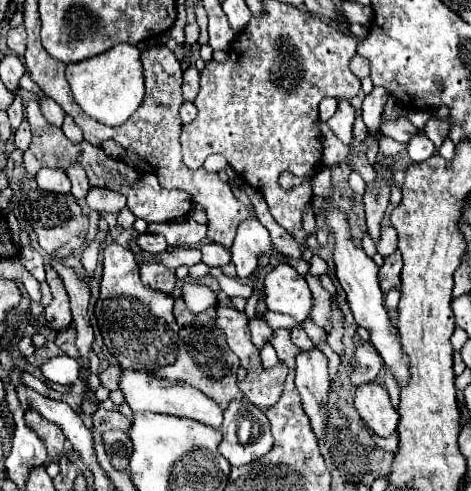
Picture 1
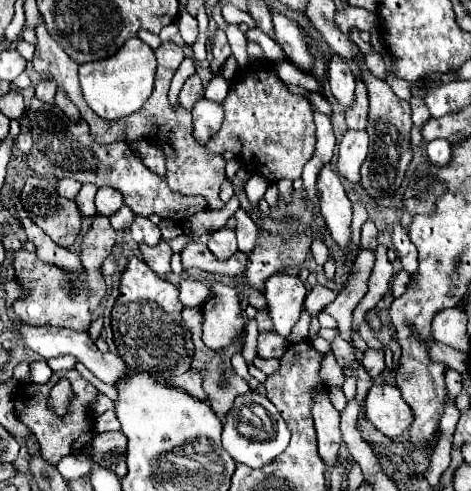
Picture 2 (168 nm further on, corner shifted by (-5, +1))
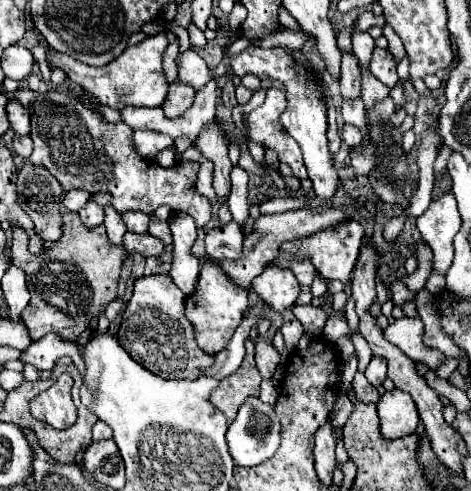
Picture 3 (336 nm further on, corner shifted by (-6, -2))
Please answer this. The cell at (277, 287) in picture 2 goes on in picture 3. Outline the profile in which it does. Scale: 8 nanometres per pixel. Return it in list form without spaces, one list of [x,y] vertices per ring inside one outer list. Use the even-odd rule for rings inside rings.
[[[271,262],[263,274],[253,280],[253,292],[263,298],[271,310],[283,312],[295,304],[301,288],[291,270]]]

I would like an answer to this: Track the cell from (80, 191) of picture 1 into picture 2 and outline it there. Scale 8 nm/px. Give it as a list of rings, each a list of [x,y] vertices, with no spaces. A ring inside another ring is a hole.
[[[84,183],[82,189],[78,191],[76,199],[74,199],[76,205],[78,205],[78,209],[80,209],[80,213],[84,213],[86,217],[88,217],[88,215],[96,215],[96,207],[94,207],[96,189],[98,189],[98,187],[94,187],[92,183]]]

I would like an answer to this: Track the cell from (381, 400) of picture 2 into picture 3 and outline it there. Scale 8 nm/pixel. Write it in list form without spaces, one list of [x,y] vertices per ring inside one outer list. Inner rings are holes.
[[[391,390],[381,394],[377,402],[381,418],[381,434],[385,438],[405,438],[419,426],[419,412],[413,398],[403,390]]]

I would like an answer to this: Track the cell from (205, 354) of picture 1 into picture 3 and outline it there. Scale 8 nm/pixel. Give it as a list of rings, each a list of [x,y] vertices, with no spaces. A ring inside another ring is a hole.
[[[247,340],[245,348],[247,354],[241,368],[235,374],[223,378],[219,388],[211,394],[211,404],[215,404],[215,408],[219,408],[229,422],[235,420],[237,410],[245,398],[259,396],[259,386],[263,380],[255,368],[255,344]]]

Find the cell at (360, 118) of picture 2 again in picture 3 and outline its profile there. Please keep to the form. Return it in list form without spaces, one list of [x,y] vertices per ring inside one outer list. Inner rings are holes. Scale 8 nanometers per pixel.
[[[341,52],[341,94],[345,100],[361,96],[361,70],[355,54]]]

